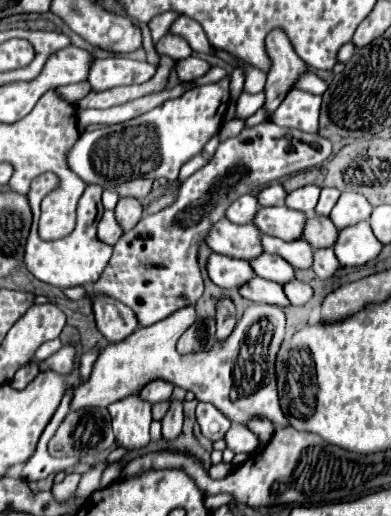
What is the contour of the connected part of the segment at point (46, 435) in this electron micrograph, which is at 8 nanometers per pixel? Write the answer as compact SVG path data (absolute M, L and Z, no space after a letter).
M46 428L40 436L40 442L38 442L38 448L34 452L34 456L24 464L22 470L26 470L26 474L22 472L20 478L26 482L32 482L32 480L44 480L48 474L54 474L54 472L60 472L60 470L66 470L70 466L74 466L78 462L76 456L72 458L52 458L48 452L46 452L46 444L50 440L50 430Z

